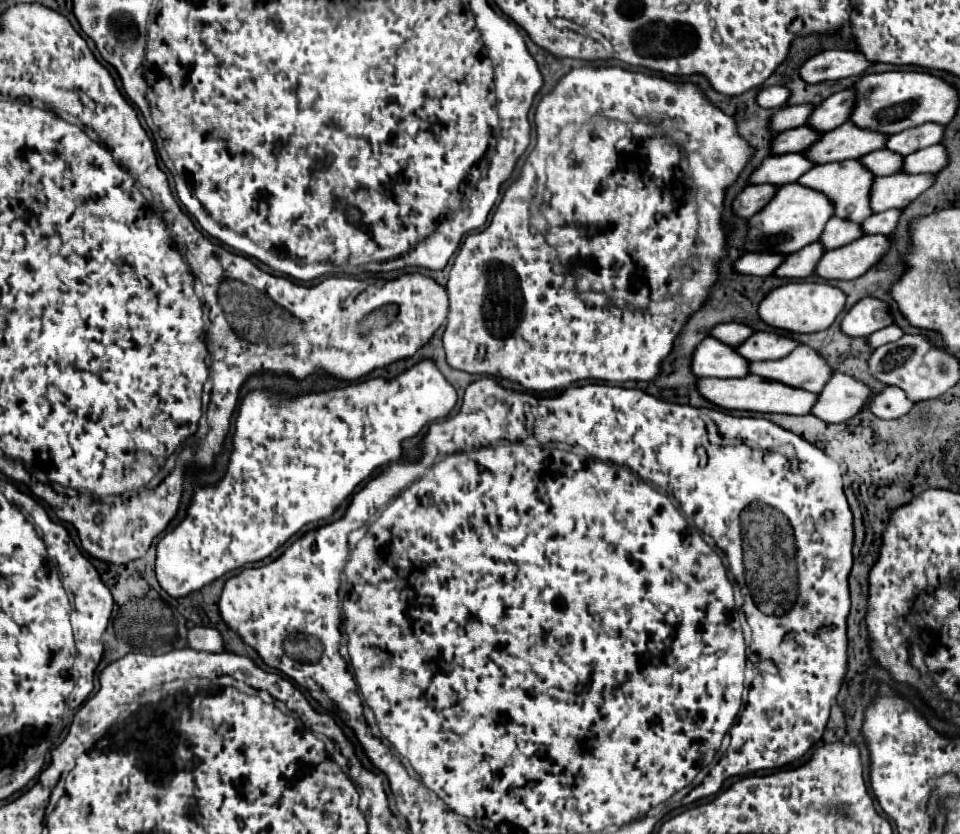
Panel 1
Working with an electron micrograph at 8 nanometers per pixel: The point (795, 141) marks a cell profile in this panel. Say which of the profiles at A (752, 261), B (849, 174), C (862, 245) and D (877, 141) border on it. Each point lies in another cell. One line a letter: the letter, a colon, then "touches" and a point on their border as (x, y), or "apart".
A: apart
B: apart
C: apart
D: touches (812, 143)

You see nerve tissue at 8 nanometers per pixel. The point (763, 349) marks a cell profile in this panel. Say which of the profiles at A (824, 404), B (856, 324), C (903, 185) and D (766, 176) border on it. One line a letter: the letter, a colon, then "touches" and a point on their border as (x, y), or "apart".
A: apart
B: apart
C: apart
D: apart

